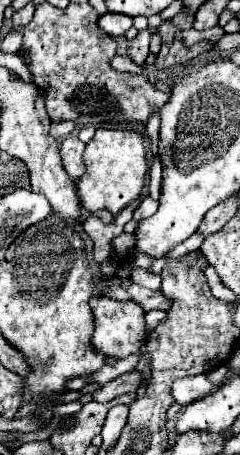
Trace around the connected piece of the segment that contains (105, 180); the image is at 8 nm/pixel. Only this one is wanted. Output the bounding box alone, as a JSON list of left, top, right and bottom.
[76,128,148,216]

